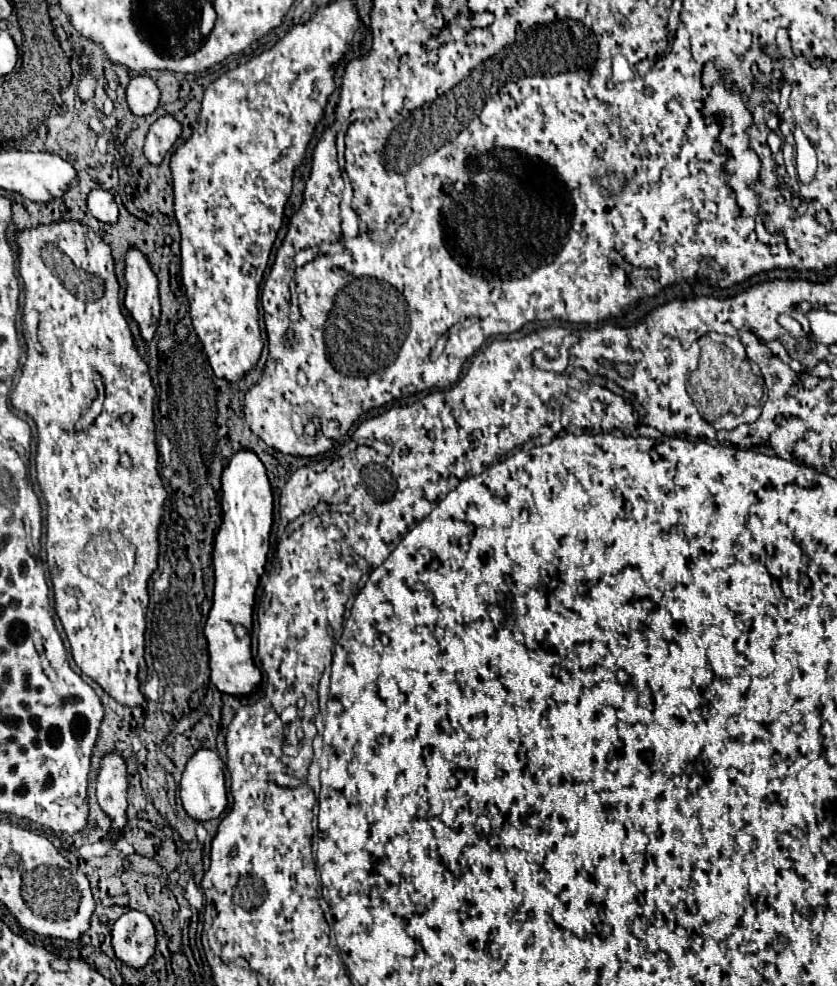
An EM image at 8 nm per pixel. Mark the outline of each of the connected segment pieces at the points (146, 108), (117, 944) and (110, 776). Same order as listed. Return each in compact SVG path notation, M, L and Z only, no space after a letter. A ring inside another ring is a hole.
M137 75L127 87L127 103L135 115L149 115L159 105L159 87L147 75Z
M131 909L117 919L111 935L117 957L135 969L143 967L155 951L155 927L150 918L138 910Z
M105 755L97 775L97 801L101 809L113 817L113 831L121 829L127 809L127 777L125 761L119 755Z

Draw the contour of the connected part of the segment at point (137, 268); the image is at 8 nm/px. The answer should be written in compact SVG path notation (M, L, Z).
M131 247L127 251L127 293L125 293L125 309L139 323L141 335L145 341L151 341L159 323L159 283L147 261L147 257Z

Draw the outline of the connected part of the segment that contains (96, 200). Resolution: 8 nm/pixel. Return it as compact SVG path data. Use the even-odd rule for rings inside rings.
M95 187L91 189L89 197L87 197L87 205L89 205L89 211L93 213L93 217L97 217L99 221L105 221L105 223L115 223L117 221L117 203L113 199L113 195L101 187Z

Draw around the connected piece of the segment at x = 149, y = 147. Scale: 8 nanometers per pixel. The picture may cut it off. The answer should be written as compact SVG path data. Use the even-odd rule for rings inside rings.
M159 117L147 133L145 139L145 157L149 159L149 163L159 165L165 157L165 153L173 147L173 143L179 139L181 135L181 125L171 117Z

